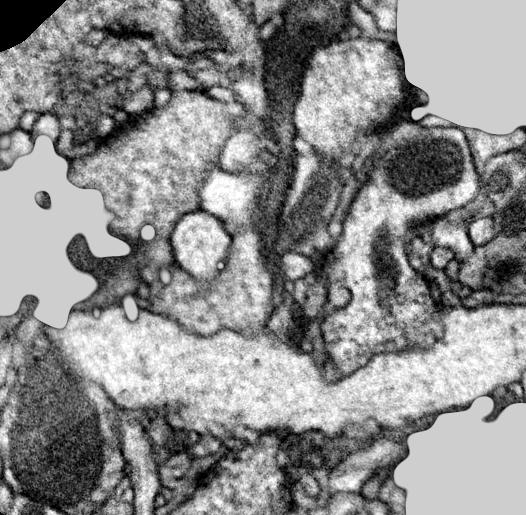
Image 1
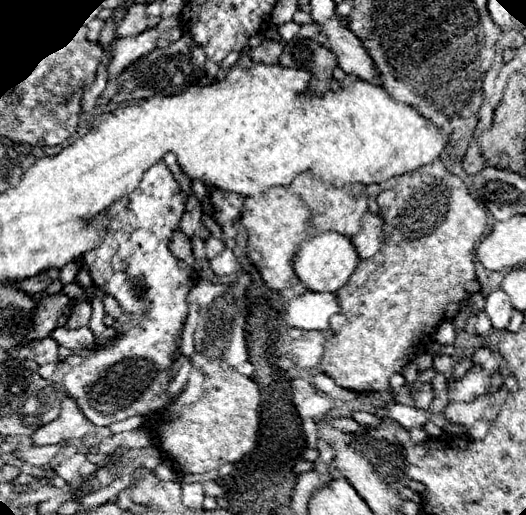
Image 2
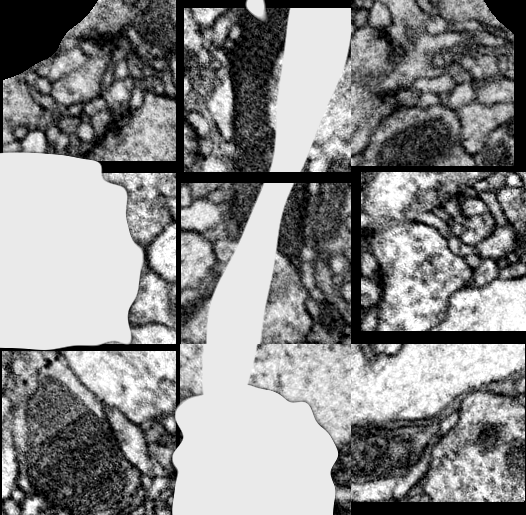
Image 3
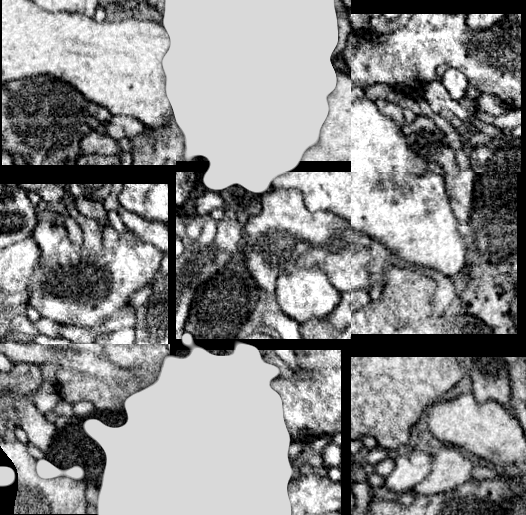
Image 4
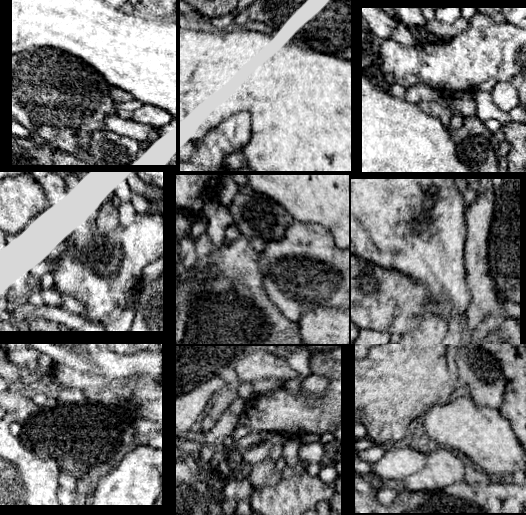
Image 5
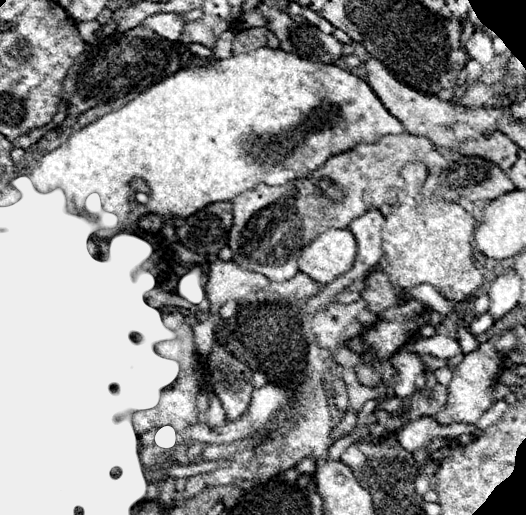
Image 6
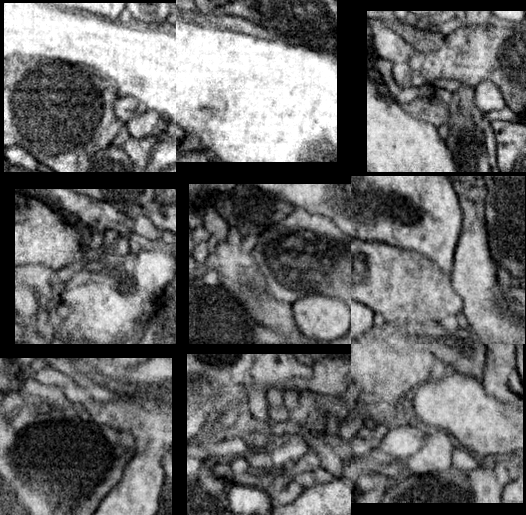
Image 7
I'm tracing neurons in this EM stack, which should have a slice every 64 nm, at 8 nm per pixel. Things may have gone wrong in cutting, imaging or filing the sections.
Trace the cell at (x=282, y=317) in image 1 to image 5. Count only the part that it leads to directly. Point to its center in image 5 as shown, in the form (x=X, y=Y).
(x=261, y=217)

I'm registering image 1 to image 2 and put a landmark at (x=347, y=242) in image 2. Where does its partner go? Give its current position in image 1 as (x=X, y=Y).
(x=177, y=257)

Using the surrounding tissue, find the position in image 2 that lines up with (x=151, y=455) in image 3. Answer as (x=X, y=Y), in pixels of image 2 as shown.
(x=337, y=50)

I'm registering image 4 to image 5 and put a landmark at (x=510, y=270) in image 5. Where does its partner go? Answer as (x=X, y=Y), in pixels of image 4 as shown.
(x=502, y=227)

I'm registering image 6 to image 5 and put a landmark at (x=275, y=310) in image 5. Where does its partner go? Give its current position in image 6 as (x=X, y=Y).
(x=280, y=281)

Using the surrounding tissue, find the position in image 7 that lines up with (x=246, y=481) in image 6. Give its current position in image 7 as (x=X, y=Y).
(x=84, y=412)

